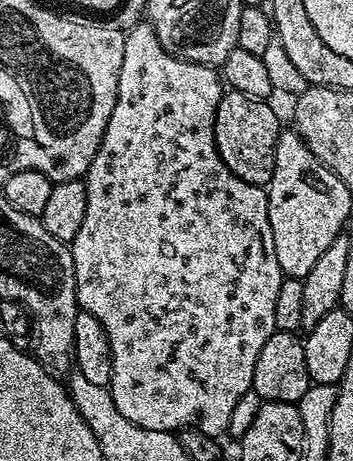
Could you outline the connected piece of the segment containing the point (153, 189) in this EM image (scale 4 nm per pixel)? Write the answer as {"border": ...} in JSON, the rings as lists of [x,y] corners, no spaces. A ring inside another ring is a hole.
{"border":[[[141,21],[141,23],[134,24],[132,28],[127,28],[124,37],[124,52],[122,53],[122,69],[118,77],[118,93],[114,101],[114,113],[110,113],[106,133],[98,145],[98,153],[94,153],[94,161],[86,176],[86,218],[82,220],[82,225],[78,229],[78,237],[72,239],[70,246],[74,261],[76,302],[79,310],[94,313],[94,317],[98,317],[98,321],[102,321],[102,329],[106,329],[106,337],[110,337],[110,349],[114,357],[114,373],[110,390],[114,397],[114,405],[118,409],[118,413],[122,413],[122,417],[126,417],[126,421],[134,421],[134,425],[138,425],[142,429],[176,433],[179,432],[179,427],[197,427],[201,431],[201,436],[223,436],[230,425],[230,416],[234,414],[234,405],[238,405],[242,393],[252,390],[254,365],[258,365],[258,353],[262,353],[262,345],[266,345],[266,341],[270,341],[272,334],[277,331],[274,321],[274,305],[278,305],[278,289],[286,276],[284,270],[278,265],[278,257],[274,254],[274,233],[270,229],[270,217],[268,216],[268,193],[264,187],[250,185],[246,181],[242,181],[242,177],[234,177],[234,173],[230,173],[230,169],[226,169],[226,165],[218,153],[218,145],[214,141],[214,117],[218,113],[218,101],[224,96],[225,90],[221,72],[217,68],[198,65],[194,61],[186,61],[166,53],[166,49],[162,49],[162,41],[158,41],[151,23]]]}

